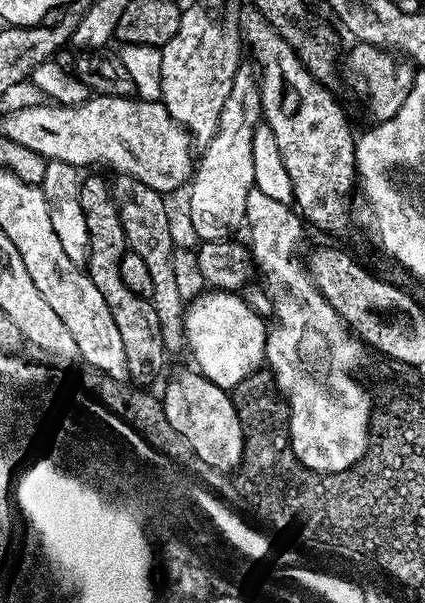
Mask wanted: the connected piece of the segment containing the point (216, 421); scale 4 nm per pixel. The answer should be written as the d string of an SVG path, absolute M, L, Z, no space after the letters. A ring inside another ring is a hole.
M197 370L191 372L178 372L166 384L166 393L161 393L164 414L167 415L173 429L178 430L190 443L195 457L198 457L204 465L218 468L222 474L237 469L242 463L242 426L240 418L234 409L234 401L231 393L225 388L216 386L207 376Z

